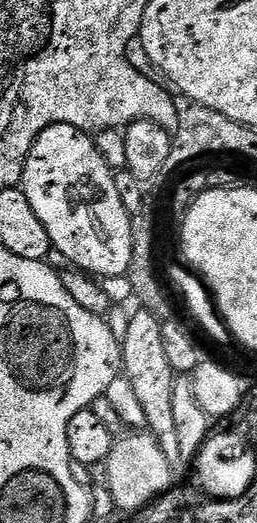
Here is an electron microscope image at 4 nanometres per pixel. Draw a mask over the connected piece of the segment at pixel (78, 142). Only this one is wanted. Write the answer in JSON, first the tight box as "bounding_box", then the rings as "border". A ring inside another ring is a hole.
{"bounding_box":[21,124,136,278],"border":[[[67,124],[48,126],[41,132],[24,165],[21,190],[32,202],[36,218],[44,222],[53,251],[94,278],[125,277],[132,262],[136,237],[130,225],[132,217],[116,190],[115,173],[100,158],[94,136]]]}

